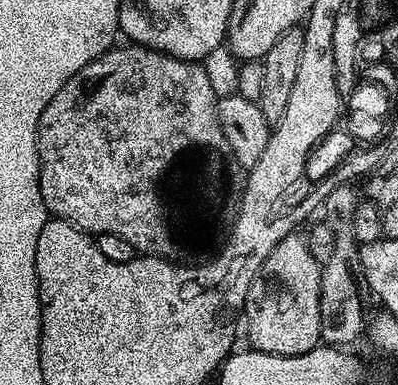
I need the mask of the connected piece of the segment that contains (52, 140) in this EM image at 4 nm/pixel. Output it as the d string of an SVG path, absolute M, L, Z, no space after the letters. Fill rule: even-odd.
M114 45L98 56L96 60L87 63L81 69L80 74L67 80L67 84L63 84L63 88L59 88L59 92L51 100L51 104L47 104L47 108L43 108L43 116L39 116L37 151L41 165L41 195L45 201L46 211L54 219L70 222L71 225L78 226L80 230L90 236L98 234L123 236L123 240L127 240L127 244L131 244L134 251L145 256L185 260L188 259L185 257L189 253L201 254L204 250L209 249L212 251L222 241L227 228L232 226L233 221L237 219L237 209L241 207L241 197L245 191L247 177L246 167L241 166L239 160L233 157L231 144L227 144L227 136L223 132L221 121L217 115L219 101L217 93L211 88L211 80L207 80L207 72L200 61L186 62L184 58L177 58L174 54L164 54L162 50L153 50L149 46L124 45ZM196 146L197 183L194 186L184 186L183 183L177 182L177 170L173 167L173 161L183 157L188 150L193 150Z

